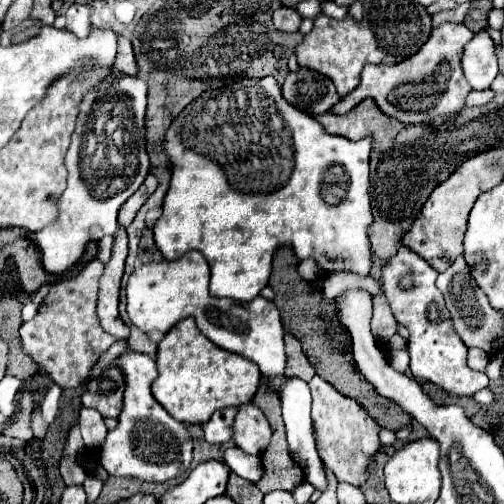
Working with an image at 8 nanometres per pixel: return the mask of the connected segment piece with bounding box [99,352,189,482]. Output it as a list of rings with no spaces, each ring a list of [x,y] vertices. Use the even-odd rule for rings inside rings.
[[[127,352],[117,360],[117,366],[125,372],[127,380],[125,402],[117,428],[107,434],[101,446],[103,452],[99,464],[111,476],[133,476],[147,482],[169,482],[181,476],[187,470],[187,464],[181,458],[183,444],[189,438],[187,426],[169,416],[169,412],[151,394],[151,384],[159,376],[155,360],[147,354]]]

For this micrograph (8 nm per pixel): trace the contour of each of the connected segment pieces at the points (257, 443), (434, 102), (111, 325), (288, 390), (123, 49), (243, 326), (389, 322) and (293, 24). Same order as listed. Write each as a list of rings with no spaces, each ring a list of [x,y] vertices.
[[[245,404],[239,408],[233,424],[233,440],[243,452],[259,456],[269,446],[271,434],[273,432],[267,418],[255,404]]]
[[[445,22],[435,28],[429,40],[421,46],[421,50],[399,62],[399,64],[367,64],[361,72],[359,86],[335,104],[333,112],[347,114],[361,100],[373,98],[379,110],[391,118],[397,118],[405,124],[429,124],[439,116],[449,116],[465,106],[465,98],[471,92],[463,70],[461,70],[461,54],[463,46],[473,38],[473,32],[463,24]]]
[[[121,228],[115,234],[111,260],[105,266],[105,272],[101,276],[101,290],[99,290],[99,304],[97,304],[97,314],[99,314],[101,326],[105,328],[105,332],[115,336],[117,340],[125,340],[129,336],[129,328],[119,318],[119,310],[117,310],[119,288],[121,288],[121,278],[123,278],[123,272],[125,272],[127,252],[129,252],[127,232]]]
[[[287,378],[283,388],[281,388],[281,412],[285,420],[285,430],[287,430],[287,442],[289,442],[289,454],[291,458],[303,468],[305,480],[313,484],[319,492],[327,488],[327,476],[323,470],[323,460],[319,458],[315,450],[315,440],[313,440],[313,422],[311,422],[311,394],[307,382],[301,378]]]
[[[119,36],[119,50],[115,58],[115,72],[123,72],[129,76],[137,74],[137,64],[135,64],[135,54],[131,48],[131,42],[125,36]]]
[[[187,252],[175,262],[151,262],[135,268],[127,284],[127,314],[131,322],[143,332],[169,332],[185,316],[193,316],[197,328],[217,346],[253,360],[261,374],[281,376],[285,372],[287,356],[283,344],[283,324],[277,316],[277,308],[271,300],[257,296],[255,300],[241,304],[229,298],[215,298],[207,290],[209,266],[201,252]]]
[[[383,286],[379,288],[379,292],[373,296],[373,318],[371,318],[371,330],[373,336],[379,342],[389,342],[389,338],[397,332],[397,320],[391,314],[391,308],[385,300],[385,292]]]
[[[281,6],[277,12],[273,12],[273,24],[281,32],[297,32],[301,26],[301,16],[295,8]]]

